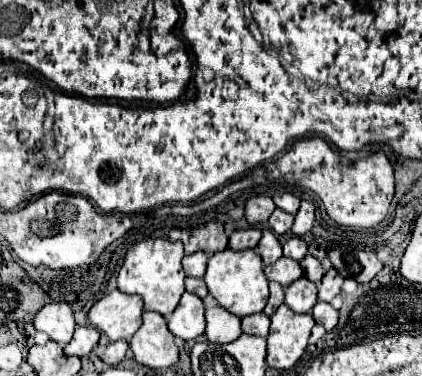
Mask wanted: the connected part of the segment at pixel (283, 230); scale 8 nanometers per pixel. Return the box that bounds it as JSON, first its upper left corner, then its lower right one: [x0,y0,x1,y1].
[269,208,295,234]

